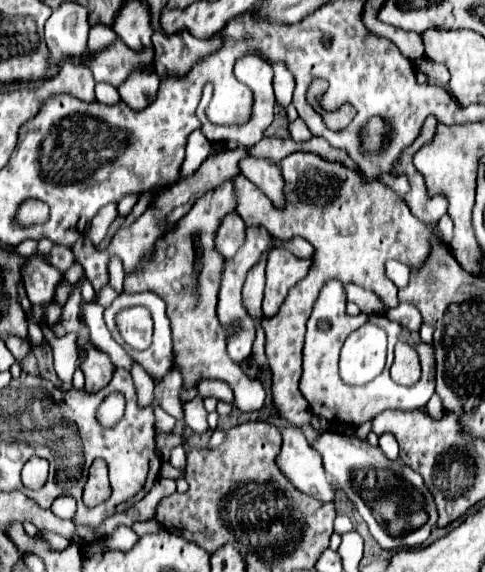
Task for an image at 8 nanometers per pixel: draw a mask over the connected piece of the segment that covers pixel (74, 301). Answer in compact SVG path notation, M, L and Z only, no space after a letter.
M81 278L76 284L76 290L72 293L68 302L62 309L60 320L54 325L53 333L56 337L62 337L67 333L79 334L79 342L83 344L89 339L90 333L87 326L80 324L78 314L80 312L80 303L82 301L80 286L86 278Z

